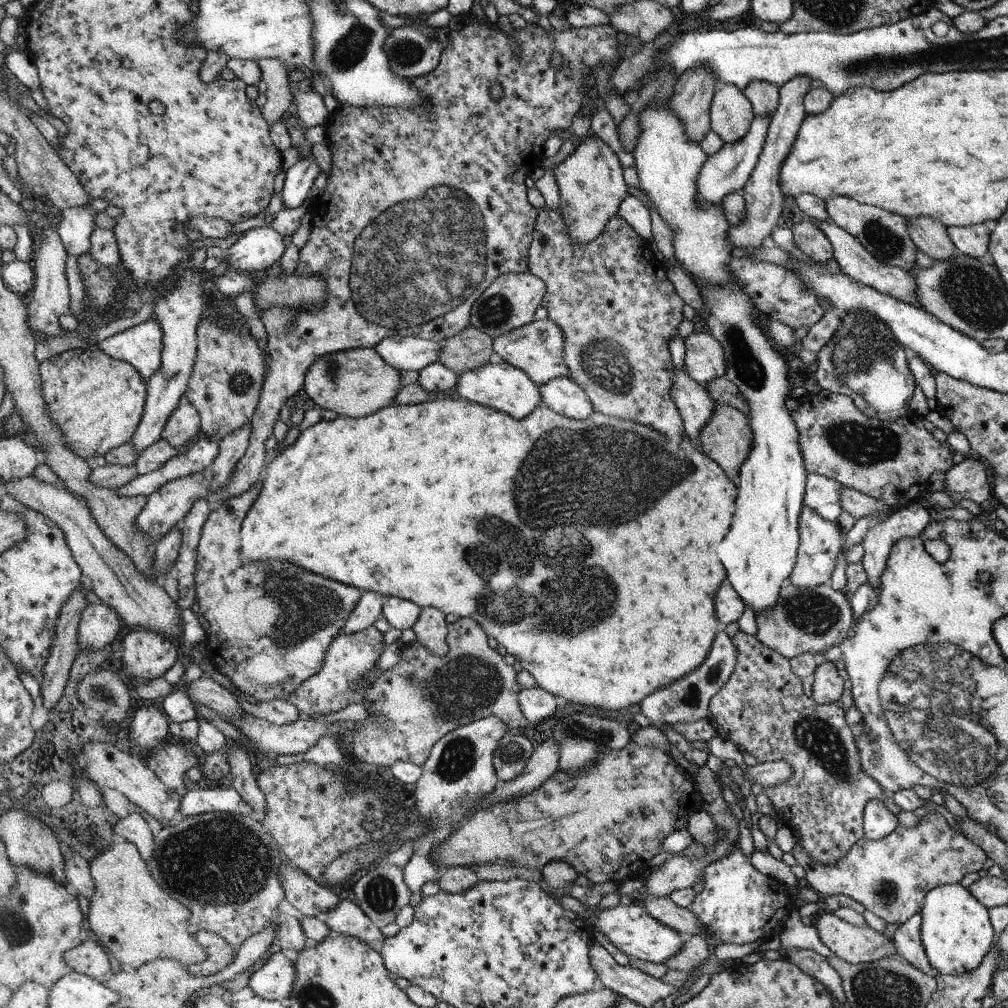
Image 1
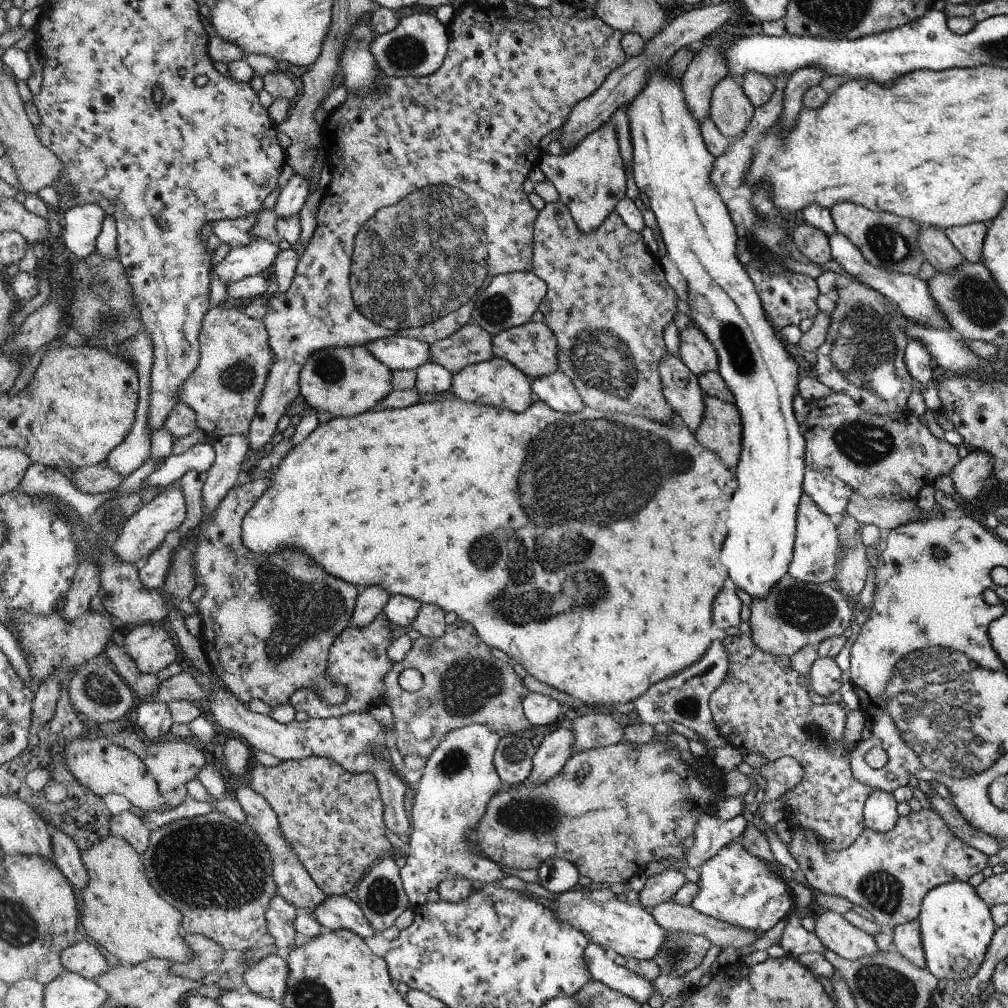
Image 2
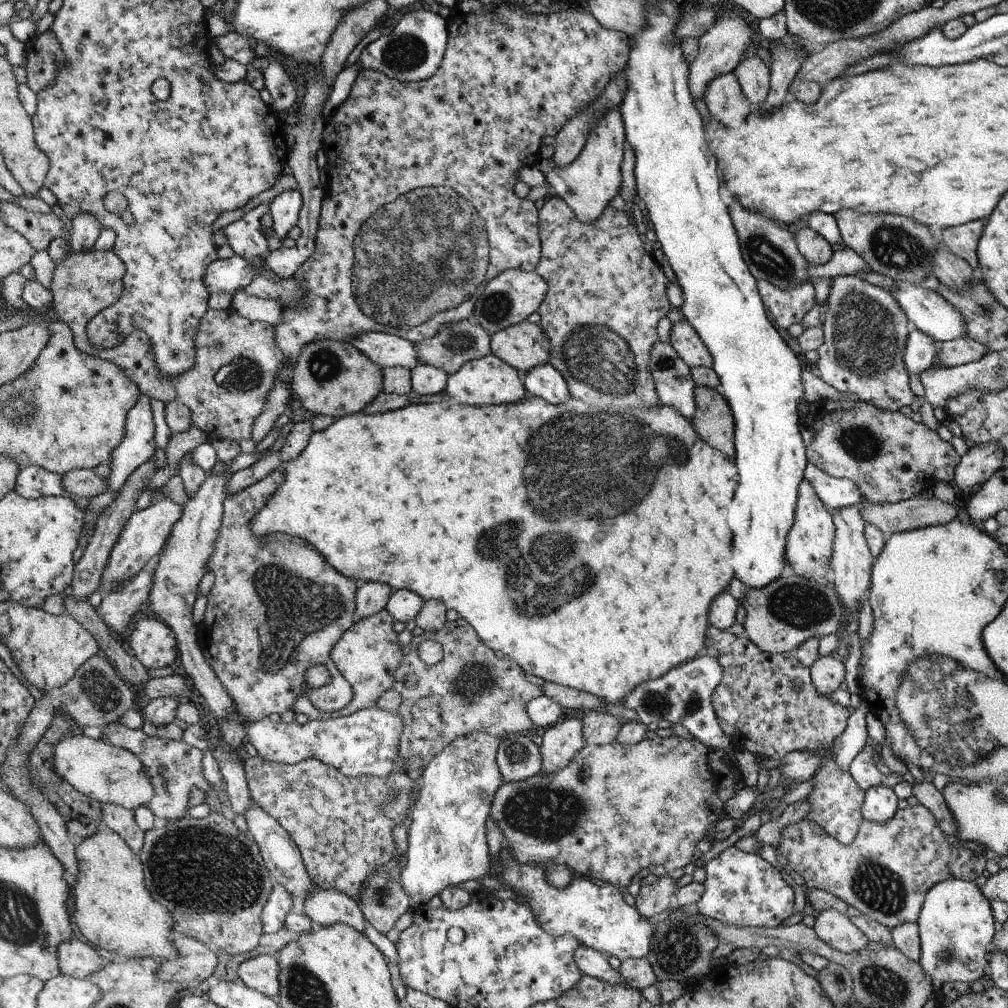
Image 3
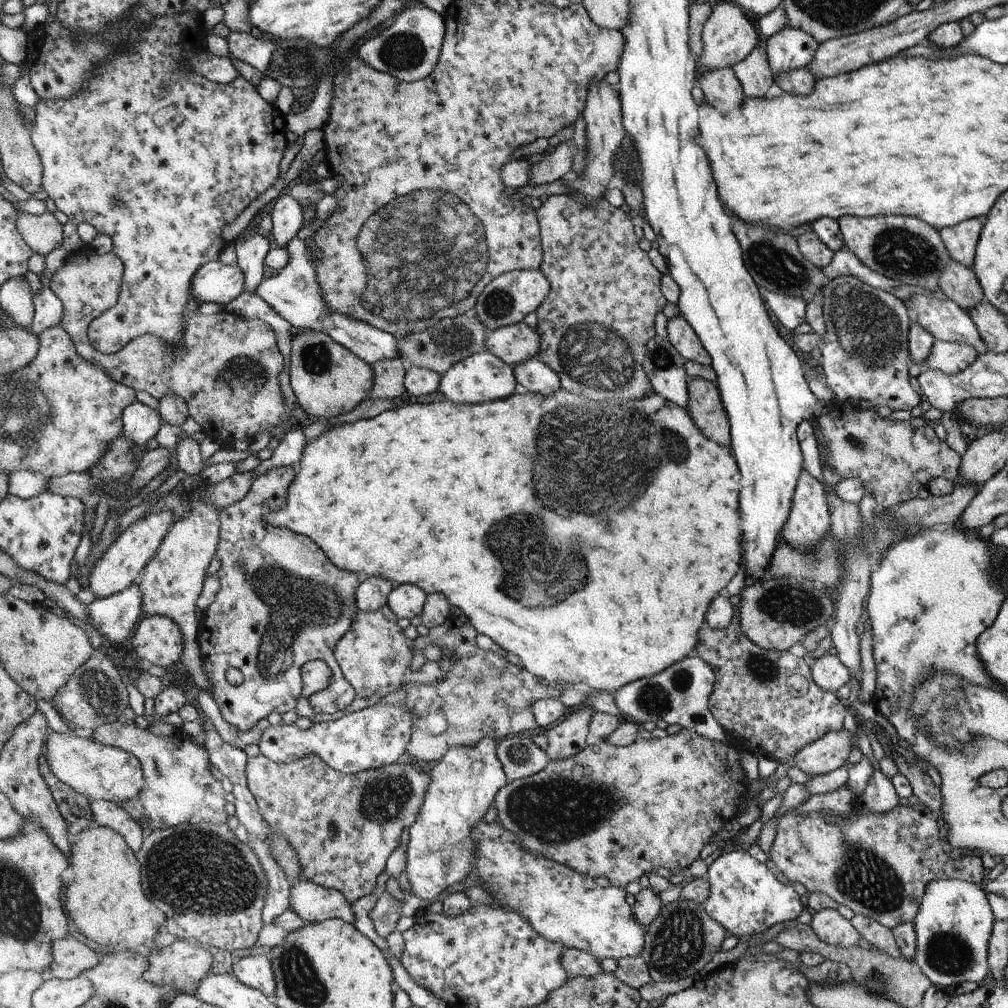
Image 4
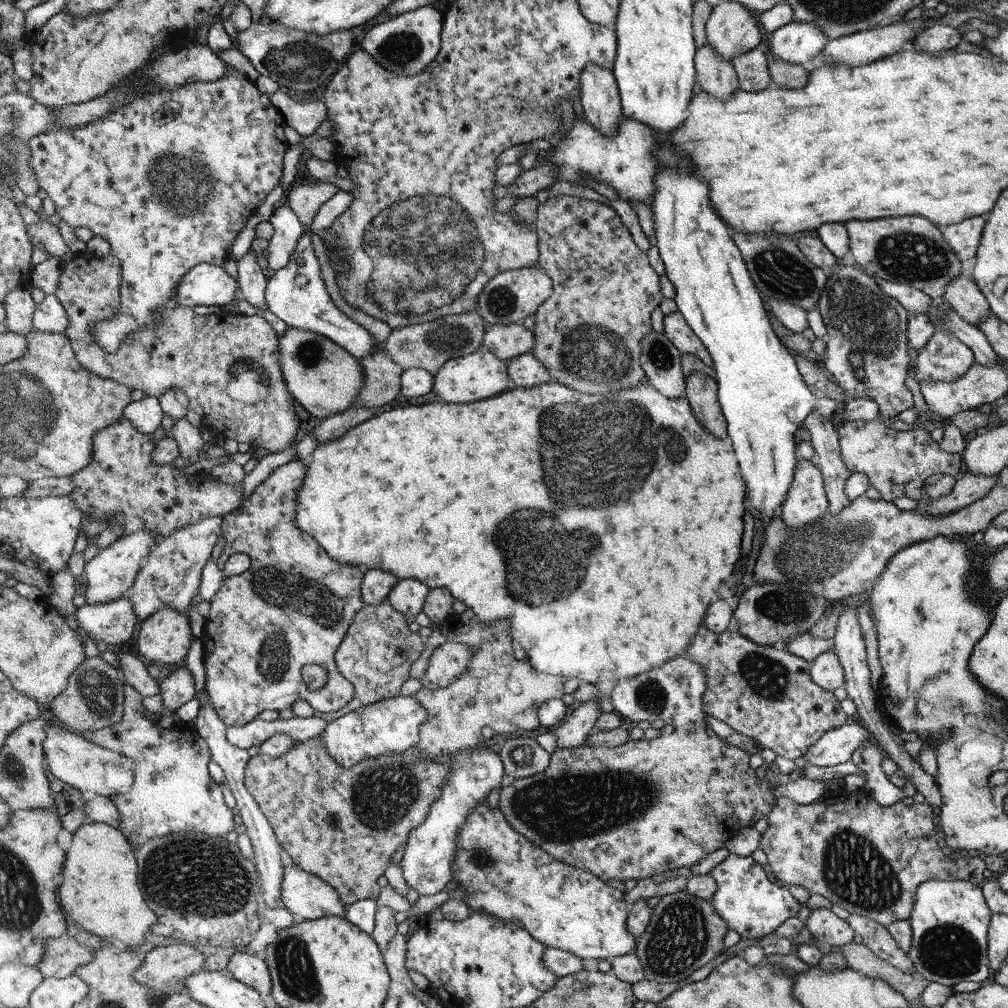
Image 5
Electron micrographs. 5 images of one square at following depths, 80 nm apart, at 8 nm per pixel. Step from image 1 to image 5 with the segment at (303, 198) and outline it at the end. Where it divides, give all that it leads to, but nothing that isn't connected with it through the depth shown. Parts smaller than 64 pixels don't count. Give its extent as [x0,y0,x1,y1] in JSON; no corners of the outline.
[265,200,306,271]

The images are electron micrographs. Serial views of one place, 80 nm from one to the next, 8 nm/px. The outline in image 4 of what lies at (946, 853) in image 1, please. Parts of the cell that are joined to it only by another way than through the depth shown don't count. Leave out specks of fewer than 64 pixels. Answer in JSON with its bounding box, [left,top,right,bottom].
[769,801,985,929]

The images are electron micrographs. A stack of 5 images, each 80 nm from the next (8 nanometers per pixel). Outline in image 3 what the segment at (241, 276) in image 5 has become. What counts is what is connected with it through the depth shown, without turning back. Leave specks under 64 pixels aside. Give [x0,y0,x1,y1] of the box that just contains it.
[223,204,269,269]

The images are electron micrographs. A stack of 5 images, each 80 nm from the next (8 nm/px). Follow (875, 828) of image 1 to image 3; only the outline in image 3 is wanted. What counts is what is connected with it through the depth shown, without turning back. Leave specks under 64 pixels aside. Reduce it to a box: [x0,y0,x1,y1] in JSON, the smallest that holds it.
[863,785,898,822]

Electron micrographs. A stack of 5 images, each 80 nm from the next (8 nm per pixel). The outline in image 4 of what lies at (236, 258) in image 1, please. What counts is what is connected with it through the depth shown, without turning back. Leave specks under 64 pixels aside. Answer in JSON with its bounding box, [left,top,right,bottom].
[191,260,246,305]

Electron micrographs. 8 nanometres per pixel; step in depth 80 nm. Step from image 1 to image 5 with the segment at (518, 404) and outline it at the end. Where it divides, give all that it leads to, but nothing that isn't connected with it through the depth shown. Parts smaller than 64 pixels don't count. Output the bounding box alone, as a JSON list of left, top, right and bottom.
[432,348,512,403]

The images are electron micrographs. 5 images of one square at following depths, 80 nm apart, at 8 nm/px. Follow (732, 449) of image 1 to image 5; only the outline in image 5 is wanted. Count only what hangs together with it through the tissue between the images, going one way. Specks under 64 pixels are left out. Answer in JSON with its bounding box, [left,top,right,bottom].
[685,372,727,438]

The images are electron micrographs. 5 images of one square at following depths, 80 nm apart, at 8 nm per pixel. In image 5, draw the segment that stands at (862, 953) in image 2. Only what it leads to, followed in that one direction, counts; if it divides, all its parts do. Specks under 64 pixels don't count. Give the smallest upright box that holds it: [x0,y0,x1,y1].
[805,907,855,948]

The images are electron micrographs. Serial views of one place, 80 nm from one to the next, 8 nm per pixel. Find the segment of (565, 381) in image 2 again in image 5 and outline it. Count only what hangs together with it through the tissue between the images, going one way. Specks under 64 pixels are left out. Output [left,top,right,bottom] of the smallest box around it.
[507,352,552,388]

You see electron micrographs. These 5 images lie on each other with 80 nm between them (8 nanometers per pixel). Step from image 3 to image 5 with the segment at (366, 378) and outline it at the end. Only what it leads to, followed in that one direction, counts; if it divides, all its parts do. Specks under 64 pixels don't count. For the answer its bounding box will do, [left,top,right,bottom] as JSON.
[279,327,363,419]

